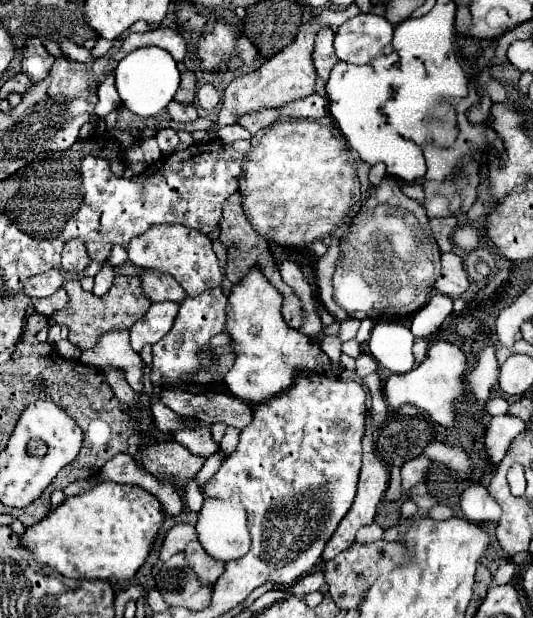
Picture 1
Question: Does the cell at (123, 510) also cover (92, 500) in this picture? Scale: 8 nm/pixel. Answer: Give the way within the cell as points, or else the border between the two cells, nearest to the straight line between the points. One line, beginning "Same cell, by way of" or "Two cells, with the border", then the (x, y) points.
Same cell, by way of (107, 503)

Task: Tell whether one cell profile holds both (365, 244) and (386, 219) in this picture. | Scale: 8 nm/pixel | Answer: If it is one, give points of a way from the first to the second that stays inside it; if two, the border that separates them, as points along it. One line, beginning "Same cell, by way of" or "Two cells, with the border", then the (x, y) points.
Same cell, by way of (377, 233)

